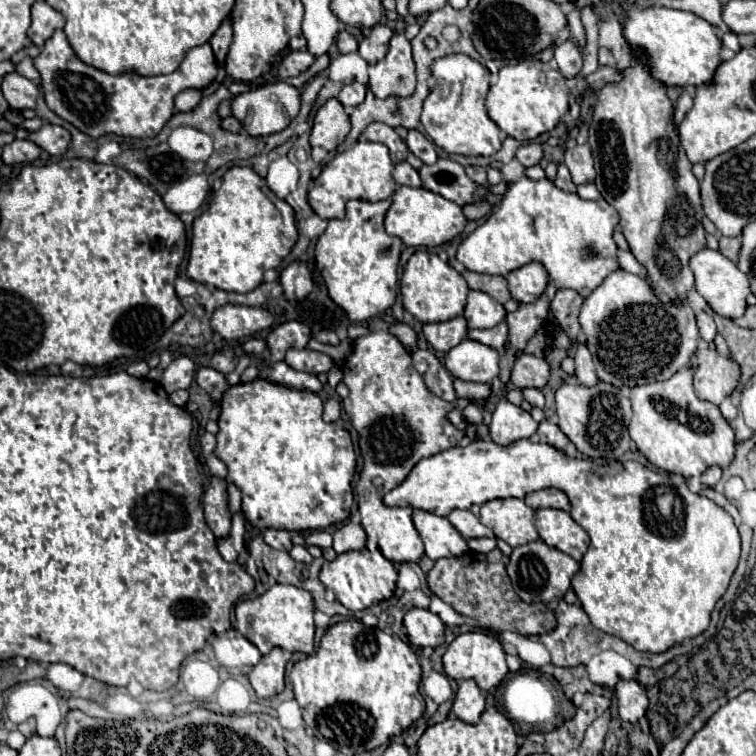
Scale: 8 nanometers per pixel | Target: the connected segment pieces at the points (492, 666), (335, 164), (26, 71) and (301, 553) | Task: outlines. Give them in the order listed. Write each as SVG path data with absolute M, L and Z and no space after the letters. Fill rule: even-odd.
M474 631L474 633L464 633L458 635L446 649L444 657L442 657L442 665L444 665L444 673L456 681L462 679L474 679L478 683L478 687L482 691L490 691L496 689L500 685L500 681L506 677L508 673L508 665L504 659L504 649L500 645L500 641L494 635L482 633L482 631Z
M360 139L354 147L338 153L322 169L320 177L314 181L314 185L308 191L308 203L326 221L344 219L344 205L350 199L366 199L366 201L390 199L396 189L392 171L394 171L394 163L390 161L386 145Z
M24 59L22 63L18 63L18 65L16 65L16 71L18 71L22 77L26 77L26 79L30 79L30 81L34 81L34 83L40 83L40 73L34 69L32 59Z
M294 545L289 553L295 561L304 562L306 564L309 564L313 561L313 558L311 558L306 546Z

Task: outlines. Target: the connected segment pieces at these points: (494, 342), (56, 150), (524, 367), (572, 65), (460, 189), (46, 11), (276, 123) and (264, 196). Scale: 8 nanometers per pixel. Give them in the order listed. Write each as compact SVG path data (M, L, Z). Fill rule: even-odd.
M502 321L492 329L472 329L468 331L470 339L476 339L488 347L496 347L498 351L504 351L506 339L508 339L508 323Z
M44 123L36 133L30 133L30 141L34 141L38 147L48 151L50 155L64 155L72 141L72 135L60 125Z
M524 353L522 357L518 357L514 361L510 381L518 389L524 389L524 387L542 389L550 379L550 371L552 371L552 367L546 363L546 359Z
M568 39L568 41L564 41L564 43L558 43L558 45L554 47L554 59L556 59L556 63L558 63L560 73L562 73L566 79L576 77L576 75L580 73L580 69L582 69L582 55L580 55L578 45L576 45L572 39Z
M438 159L438 163L434 165L422 165L418 173L422 179L422 187L426 187L428 191L438 191L438 195L458 205L476 203L482 197L490 199L490 191L470 181L464 173L464 167L456 161Z
M36 1L32 5L32 23L28 29L28 37L36 47L44 47L44 41L56 31L64 27L64 17L52 9L46 1Z
M272 83L262 85L258 89L252 89L248 93L242 93L232 99L232 113L240 123L246 123L246 109L248 109L248 135L260 137L260 135L272 135L288 127L288 123L298 115L300 111L300 91L294 85L288 83Z
M232 167L226 171L210 209L194 219L186 269L190 279L222 291L248 293L262 283L264 271L280 267L298 239L295 213L264 185L265 180L250 167Z

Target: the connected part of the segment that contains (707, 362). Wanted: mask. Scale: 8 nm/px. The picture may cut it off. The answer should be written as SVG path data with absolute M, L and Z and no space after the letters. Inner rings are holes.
M708 347L698 349L690 365L694 369L696 395L714 405L720 405L722 399L734 391L740 379L738 363L718 355L718 351Z

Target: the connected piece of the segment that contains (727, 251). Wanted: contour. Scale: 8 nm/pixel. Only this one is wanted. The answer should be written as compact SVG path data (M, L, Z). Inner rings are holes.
M720 235L720 253L724 257L728 257L730 261L736 261L738 259L738 251L740 251L740 239L738 237Z

